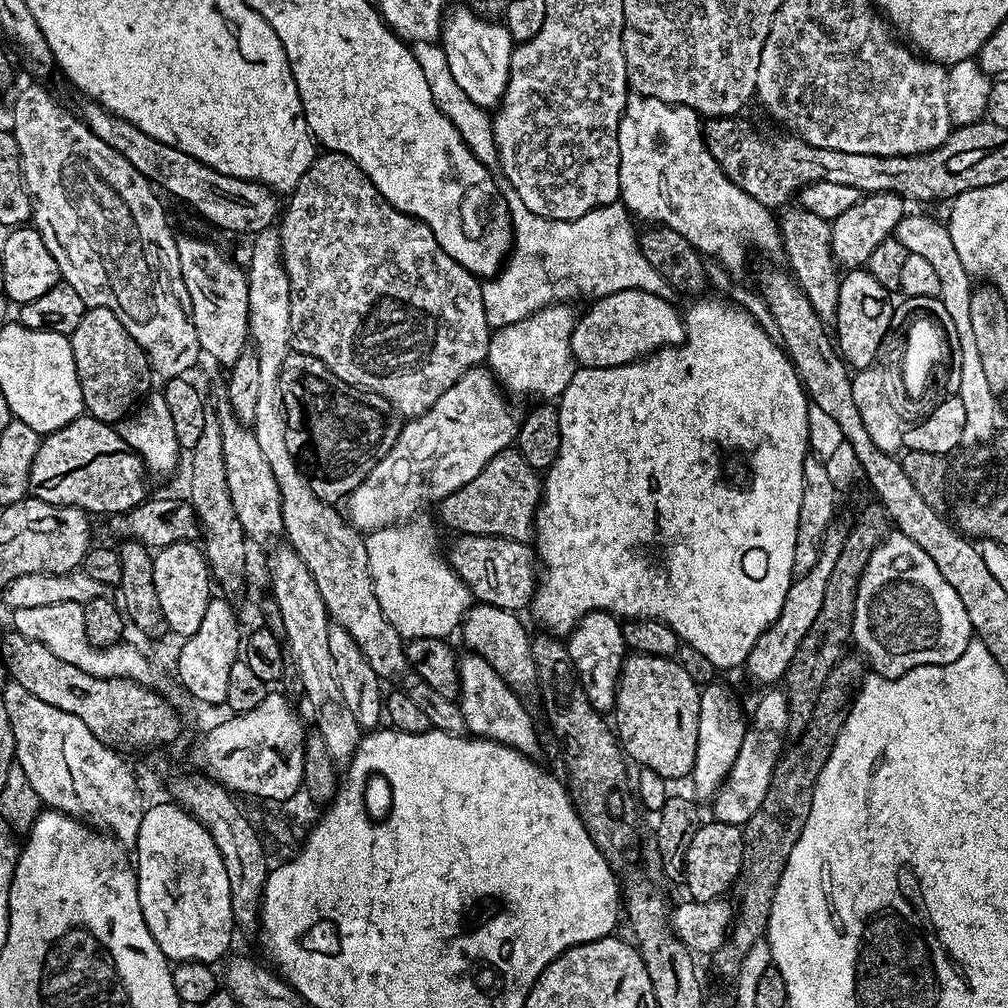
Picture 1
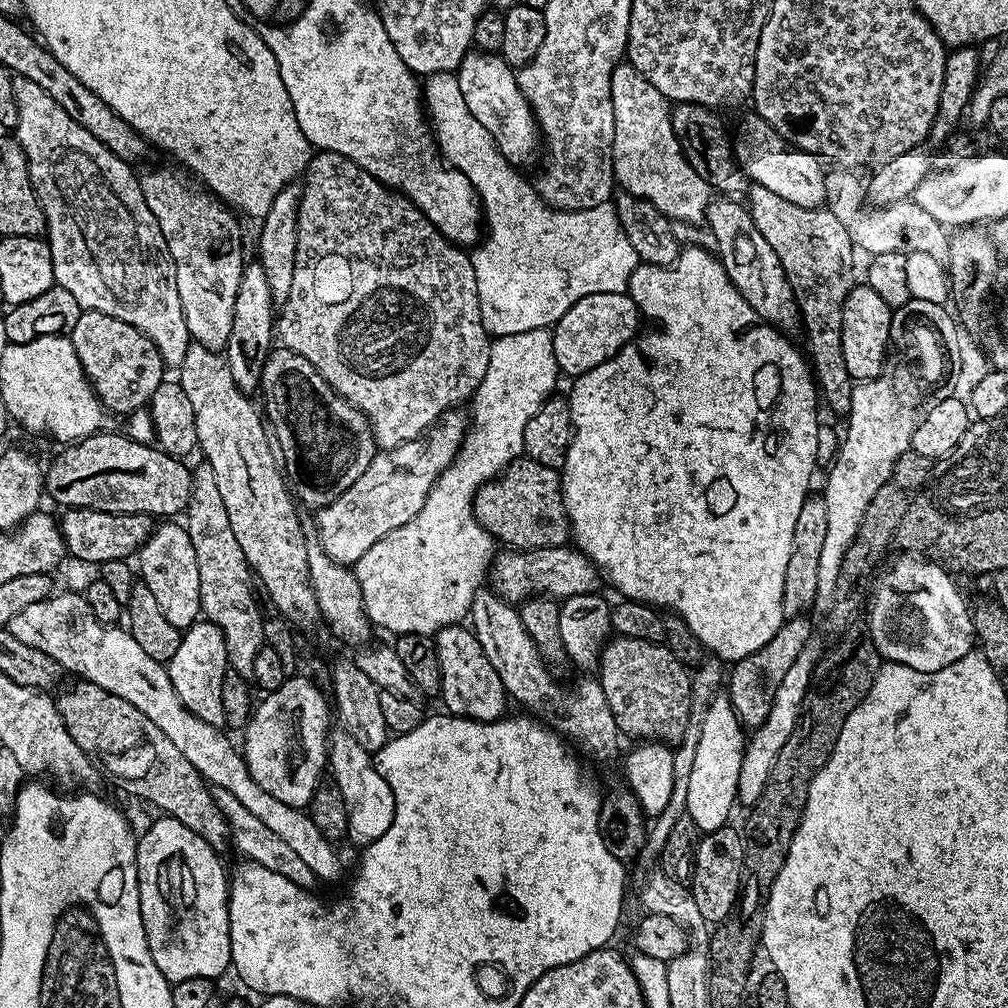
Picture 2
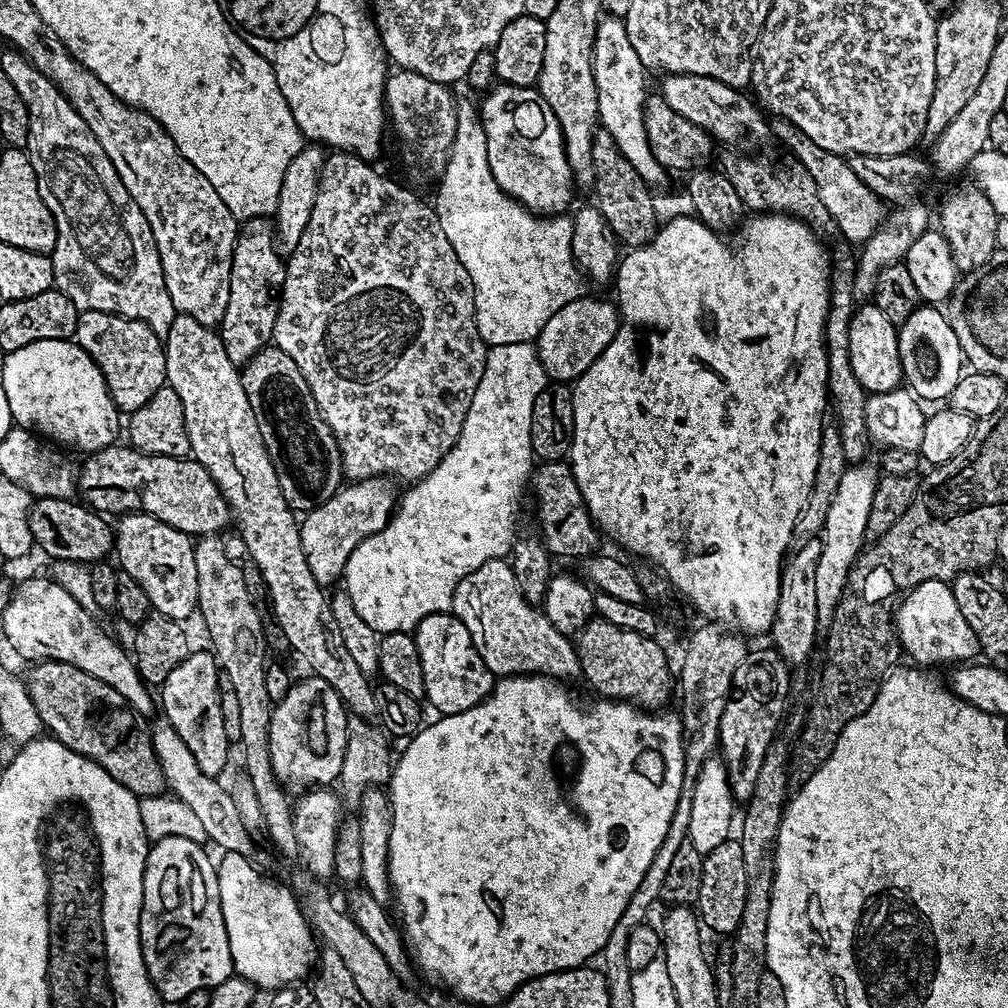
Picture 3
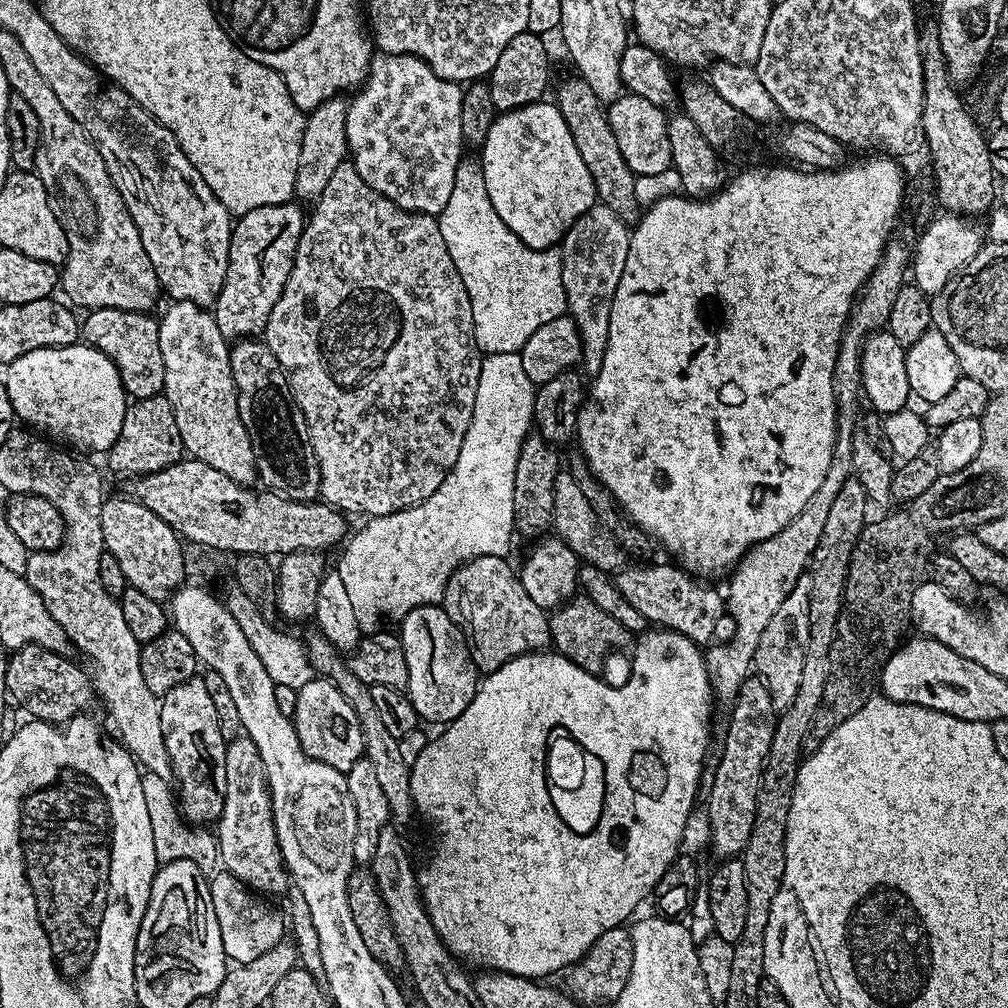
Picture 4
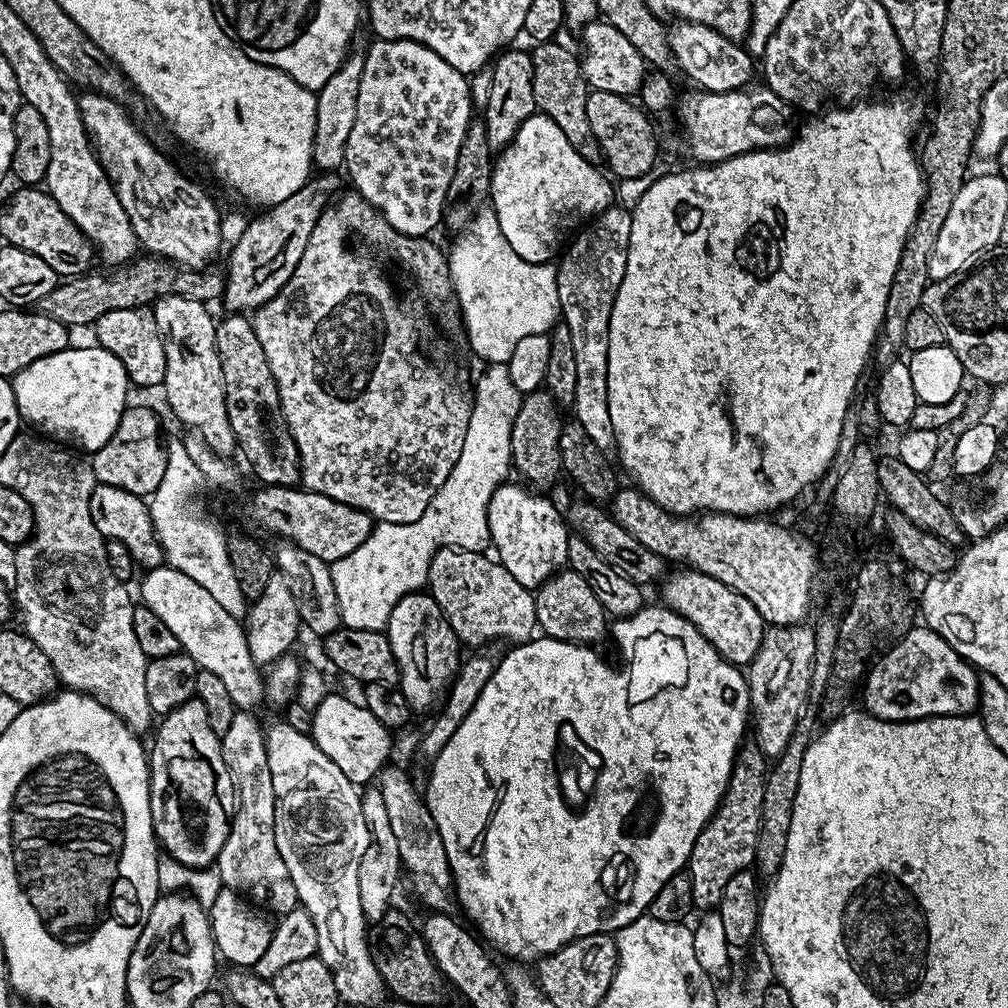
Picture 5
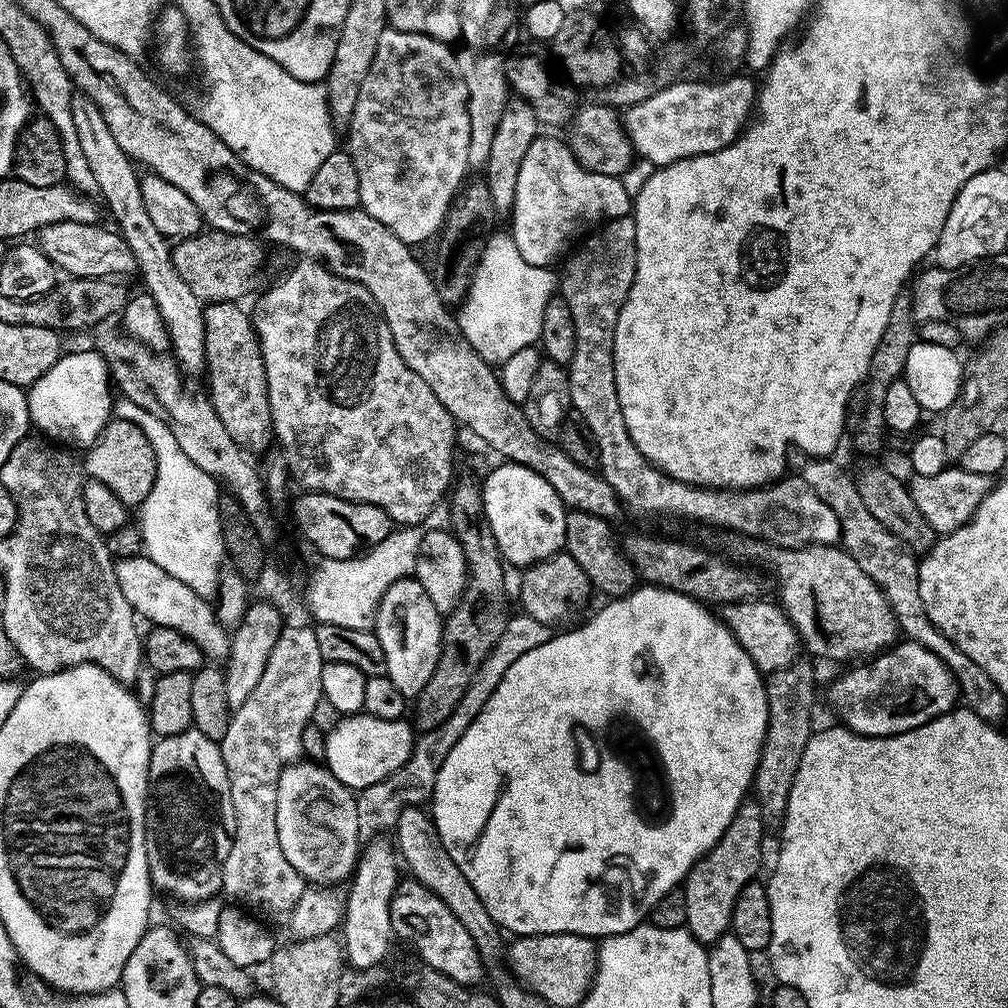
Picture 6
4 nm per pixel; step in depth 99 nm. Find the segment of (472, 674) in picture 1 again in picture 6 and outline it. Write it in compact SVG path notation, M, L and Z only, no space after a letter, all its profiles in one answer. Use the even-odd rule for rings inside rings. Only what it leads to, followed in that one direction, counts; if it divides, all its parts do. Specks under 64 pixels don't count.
M415 578L399 580L382 594L382 602L376 611L374 631L378 642L382 642L382 654L386 654L386 675L402 694L409 698L420 695L430 682L434 666L440 657L440 643L444 633L442 614L430 602L430 594L422 590Z

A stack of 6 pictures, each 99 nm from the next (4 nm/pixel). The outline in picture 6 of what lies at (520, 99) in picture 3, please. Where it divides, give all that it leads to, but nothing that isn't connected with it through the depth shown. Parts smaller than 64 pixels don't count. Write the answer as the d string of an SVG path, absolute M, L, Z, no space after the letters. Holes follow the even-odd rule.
M537 135L536 140L530 142L530 148L522 157L522 166L518 169L518 184L514 186L514 206L510 213L510 219L512 219L510 235L518 246L518 254L522 254L522 258L526 258L526 262L530 262L530 266L547 268L555 265L556 259L559 261L573 245L599 228L605 220L629 215L633 211L634 200L633 197L626 194L623 179L606 174L594 174L590 170L586 170L574 158L574 154L568 149L568 145L563 139L555 140L552 136L544 135Z

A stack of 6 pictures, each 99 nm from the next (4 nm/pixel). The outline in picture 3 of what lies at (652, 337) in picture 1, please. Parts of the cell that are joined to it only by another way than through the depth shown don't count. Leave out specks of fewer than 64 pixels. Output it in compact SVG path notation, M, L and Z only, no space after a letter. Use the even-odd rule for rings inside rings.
M589 294L562 306L546 326L542 326L534 343L536 353L546 370L549 381L574 382L610 346L616 331L620 329L622 317L611 299L595 300Z

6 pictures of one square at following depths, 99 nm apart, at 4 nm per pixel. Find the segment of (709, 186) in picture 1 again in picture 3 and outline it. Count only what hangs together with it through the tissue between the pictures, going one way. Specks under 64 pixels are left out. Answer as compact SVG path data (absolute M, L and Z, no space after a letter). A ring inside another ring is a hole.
M604 18L596 25L596 40L592 44L592 69L594 82L598 90L598 108L600 110L599 127L609 132L618 142L618 150L638 170L645 184L660 186L666 175L666 169L654 158L648 145L646 122L644 121L644 102L650 95L650 89L644 85L646 69L642 58L638 58L630 38L626 34L623 19Z

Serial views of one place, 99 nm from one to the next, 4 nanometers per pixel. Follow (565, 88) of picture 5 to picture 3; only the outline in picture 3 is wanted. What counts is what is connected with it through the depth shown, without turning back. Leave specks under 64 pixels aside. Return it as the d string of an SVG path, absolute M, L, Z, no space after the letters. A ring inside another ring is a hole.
M597 131L592 153L596 174L595 207L600 209L600 213L604 215L606 222L614 230L617 241L621 245L628 244L629 249L634 249L649 244L658 231L658 218L654 214L654 202L652 201L653 189L645 184L638 170L634 170L634 166L626 162L626 158L618 150L618 142L614 142L609 132Z

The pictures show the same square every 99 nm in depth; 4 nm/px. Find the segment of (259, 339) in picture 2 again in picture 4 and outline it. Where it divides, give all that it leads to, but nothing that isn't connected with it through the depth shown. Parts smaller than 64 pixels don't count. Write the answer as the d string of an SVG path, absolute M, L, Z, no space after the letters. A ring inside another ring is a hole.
M296 202L258 206L258 210L250 210L233 223L226 278L222 282L222 290L214 305L218 330L222 330L225 340L235 342L245 338L256 338L263 333L270 318L270 310L274 310L274 302L278 302L286 286L286 278L290 278L290 270L294 266L298 242L302 238L302 230L306 223L306 212L299 207L303 208Z

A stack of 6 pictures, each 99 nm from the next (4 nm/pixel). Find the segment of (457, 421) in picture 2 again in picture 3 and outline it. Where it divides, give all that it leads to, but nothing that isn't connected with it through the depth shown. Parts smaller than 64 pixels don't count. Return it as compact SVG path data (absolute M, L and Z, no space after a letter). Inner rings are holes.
M384 478L357 480L341 487L336 495L322 502L322 506L303 513L299 521L302 554L306 554L310 574L314 574L321 586L329 586L335 580L337 583L343 577L346 562L356 547L387 526L398 504L397 493L392 493L388 484L391 483Z

